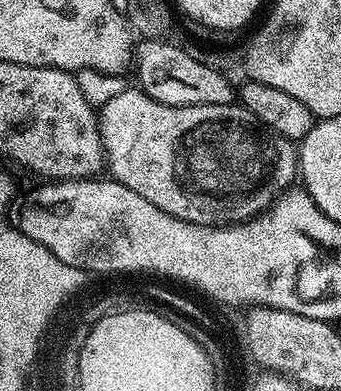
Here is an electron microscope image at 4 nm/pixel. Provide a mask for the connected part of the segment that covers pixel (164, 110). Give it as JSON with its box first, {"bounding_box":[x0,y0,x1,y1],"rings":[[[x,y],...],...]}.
{"bounding_box":[98,87,298,225],"rings":[[[125,87],[114,99],[110,99],[105,105],[98,109],[98,126],[100,130],[100,142],[104,145],[104,159],[106,169],[111,180],[122,183],[130,187],[137,195],[142,195],[142,199],[154,203],[166,215],[174,215],[183,221],[198,223],[199,225],[230,225],[238,221],[246,221],[258,213],[264,212],[278,196],[281,187],[288,187],[293,184],[292,180],[298,177],[298,149],[295,144],[282,143],[281,138],[277,137],[271,129],[267,129],[250,111],[246,111],[244,106],[239,103],[231,105],[167,105],[158,103],[150,95],[146,95],[139,88]]]}

